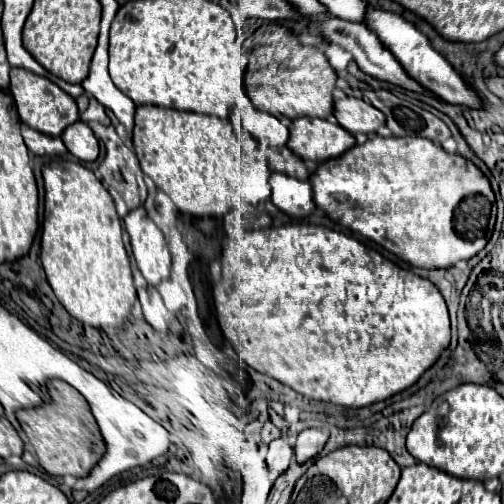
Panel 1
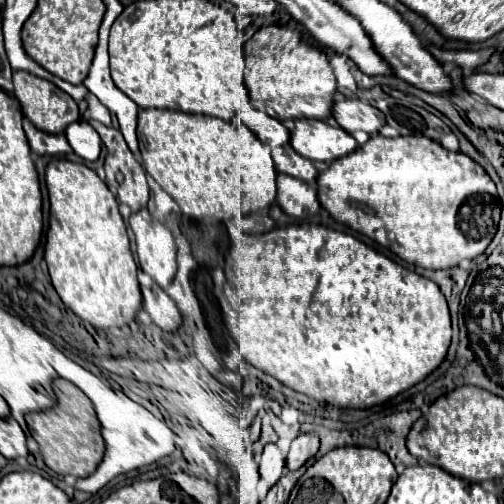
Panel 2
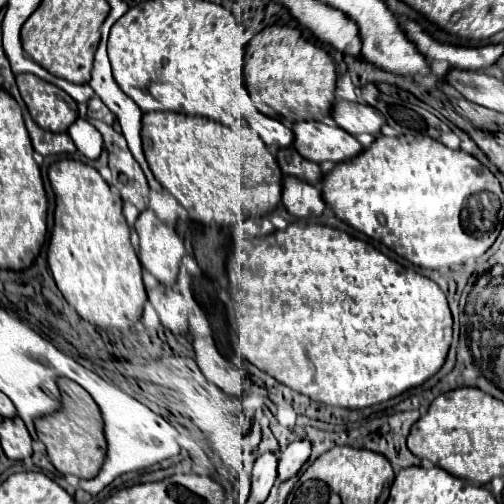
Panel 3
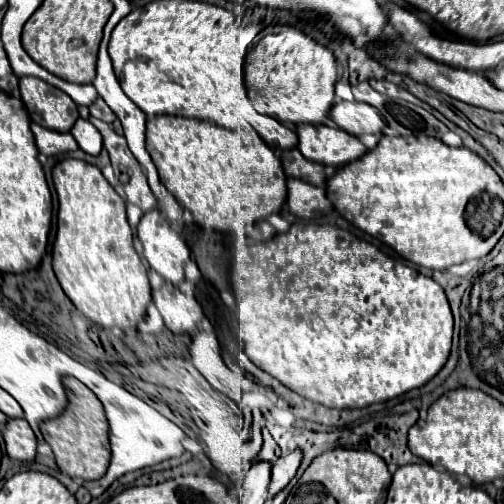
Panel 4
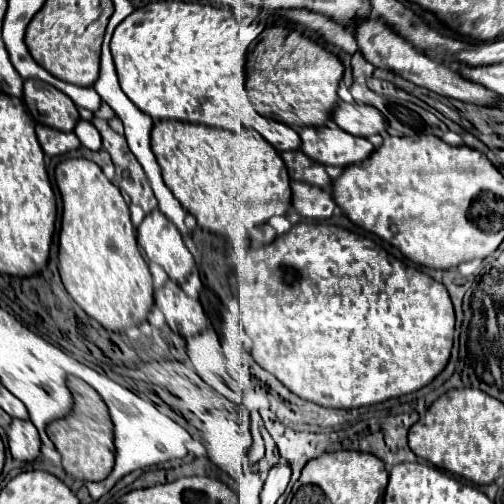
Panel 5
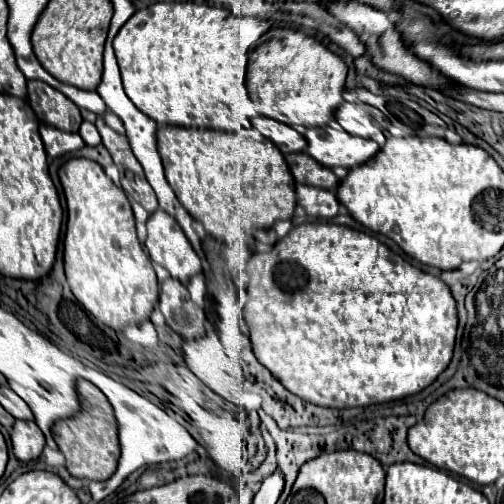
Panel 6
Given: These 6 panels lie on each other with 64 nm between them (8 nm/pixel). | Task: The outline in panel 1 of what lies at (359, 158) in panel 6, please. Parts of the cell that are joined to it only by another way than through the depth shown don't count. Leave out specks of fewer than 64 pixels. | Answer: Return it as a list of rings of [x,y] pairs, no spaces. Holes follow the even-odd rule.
[[[296,118],[290,126],[288,148],[304,160],[330,160],[356,146],[356,140],[342,126],[322,118]]]

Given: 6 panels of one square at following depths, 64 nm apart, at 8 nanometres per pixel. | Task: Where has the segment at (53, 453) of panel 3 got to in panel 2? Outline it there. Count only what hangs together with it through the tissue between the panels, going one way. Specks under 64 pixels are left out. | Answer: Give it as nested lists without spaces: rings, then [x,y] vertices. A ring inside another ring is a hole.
[[[56,378],[52,382],[58,402],[46,412],[34,412],[26,416],[34,440],[40,444],[44,462],[58,474],[74,474],[76,478],[86,478],[96,472],[104,458],[104,440],[100,434],[100,420],[88,396],[72,382]]]

